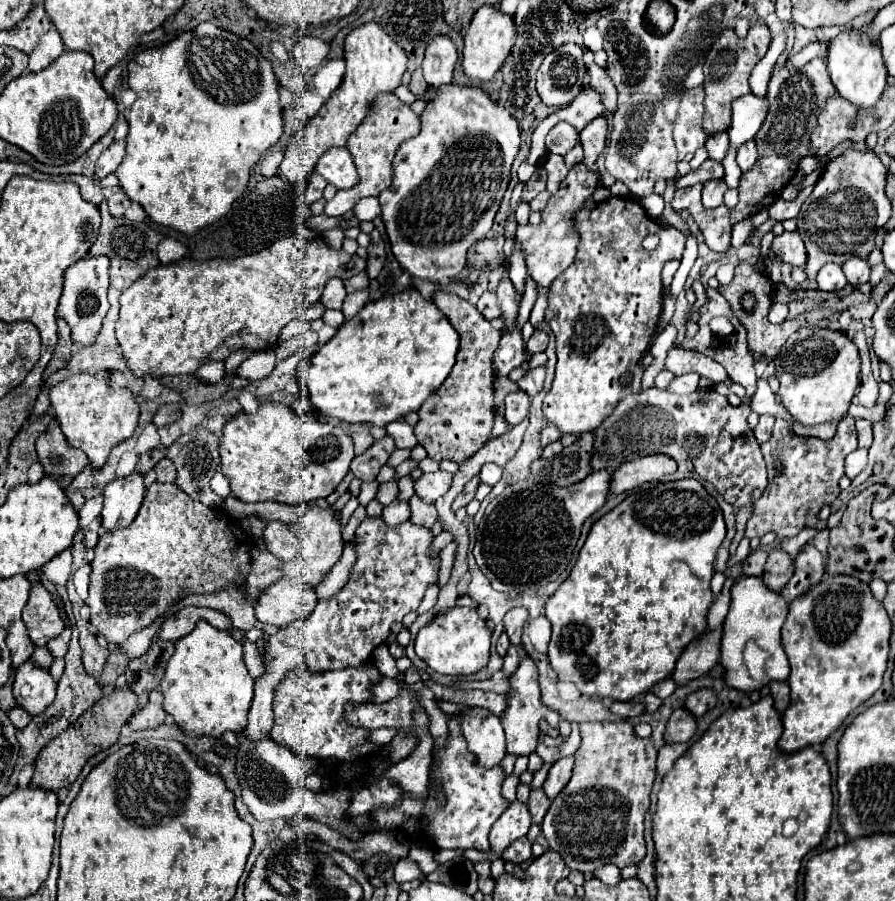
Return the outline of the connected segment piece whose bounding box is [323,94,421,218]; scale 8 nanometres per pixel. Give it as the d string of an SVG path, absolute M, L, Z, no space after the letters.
M379 94L375 104L371 106L371 114L355 130L355 134L351 134L349 144L347 144L347 150L351 152L351 156L355 160L361 182L357 186L353 186L351 190L339 190L331 200L327 200L323 214L339 218L339 216L351 212L353 204L359 198L363 198L363 196L379 196L385 188L389 188L391 186L391 174L393 174L391 162L395 158L397 148L405 140L419 134L419 130L421 130L421 118L419 118L419 114L415 114L411 110L409 104L401 102L395 94Z

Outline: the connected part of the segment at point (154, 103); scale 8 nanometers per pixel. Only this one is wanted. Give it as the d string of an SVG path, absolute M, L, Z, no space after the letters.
M203 22L199 24L195 30L185 32L181 36L177 36L175 40L171 40L165 46L159 48L149 48L143 50L137 58L135 58L135 66L129 66L129 76L127 76L127 84L129 88L133 88L137 92L137 100L133 102L131 110L129 110L129 134L127 134L127 154L121 162L121 166L117 168L115 176L119 178L119 186L121 190L129 196L129 200L137 202L143 206L143 210L147 212L147 216L159 224L159 226L167 226L173 230L183 232L185 236L193 236L197 230L221 220L229 210L231 204L245 192L247 182L249 182L249 174L251 168L257 164L257 160L279 140L279 136L283 134L283 114L281 114L281 106L279 106L279 86L275 80L275 74L271 70L271 64L261 56L261 52L245 38L239 38L227 30L217 28L211 22Z

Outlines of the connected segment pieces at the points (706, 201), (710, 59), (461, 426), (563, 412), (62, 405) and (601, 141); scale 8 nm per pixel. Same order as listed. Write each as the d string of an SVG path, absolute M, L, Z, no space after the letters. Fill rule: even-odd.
M711 180L703 184L703 206L715 208L723 204L723 194L727 190L727 184L723 180Z
M757 20L749 28L745 38L739 38L735 30L725 28L713 42L709 54L705 56L703 62L703 72L705 72L705 114L703 114L703 130L707 136L715 132L725 132L731 124L731 104L739 96L745 96L751 92L749 88L749 76L753 66L765 56L767 48L771 42L771 32L765 22Z
M437 292L433 298L435 306L447 316L451 326L457 330L461 342L457 352L457 362L447 376L447 382L419 408L419 422L415 426L417 442L427 450L427 456L433 460L453 460L457 464L465 462L483 442L487 440L493 418L495 418L495 404L493 404L493 352L501 340L501 332L495 330L479 310L469 304L467 300Z
M611 196L599 202L593 210L579 210L573 222L579 234L577 256L575 262L551 284L549 306L545 312L545 322L557 340L557 370L553 386L543 400L543 412L563 434L583 434L595 430L603 418L611 414L619 398L641 390L643 366L639 366L639 360L653 340L663 308L661 268L667 260L681 258L685 250L685 234L649 218L639 200L633 198ZM647 234L657 234L661 240L659 246L649 252L641 246L641 240Z
M109 372L97 374L73 374L65 382L51 388L51 406L55 410L55 418L73 448L79 448L87 454L89 464L93 468L101 468L107 462L107 456L113 446L133 436L139 418L139 406L135 396L127 390L111 392L107 386Z
M603 116L595 118L591 124L587 124L587 128L581 130L581 146L585 150L583 164L587 164L589 170L595 170L595 174L599 174L597 158L605 148L605 136L607 136L607 120Z

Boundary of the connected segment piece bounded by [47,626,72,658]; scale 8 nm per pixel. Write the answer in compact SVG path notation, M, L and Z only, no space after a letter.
M66 626L64 631L57 638L53 638L49 644L47 644L47 650L53 654L53 658L63 658L65 652L67 652L67 646L69 646L69 640L71 640L71 629Z

